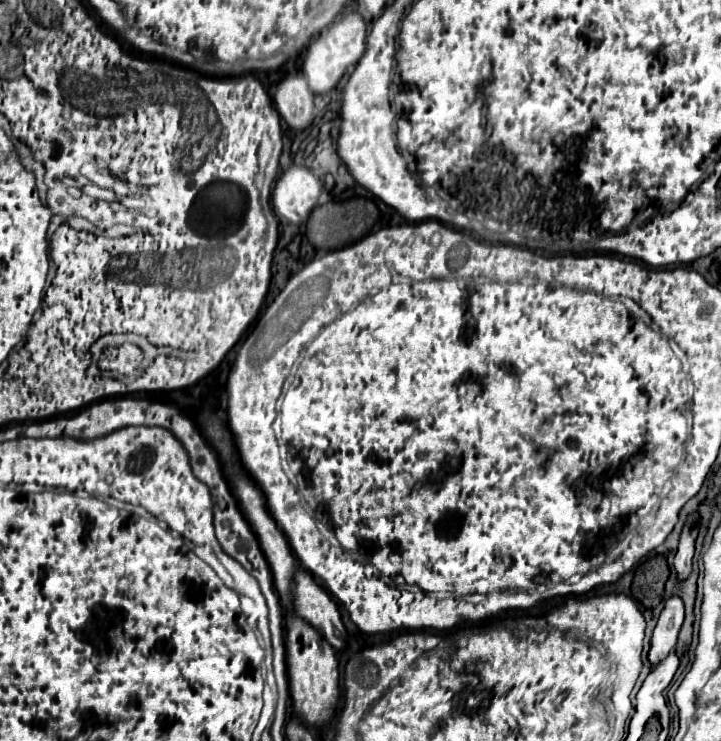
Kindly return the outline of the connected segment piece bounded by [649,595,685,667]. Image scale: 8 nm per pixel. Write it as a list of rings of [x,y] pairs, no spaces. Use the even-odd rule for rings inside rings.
[[[673,595],[665,601],[657,627],[653,631],[653,639],[651,639],[651,651],[649,651],[651,667],[655,667],[667,653],[675,649],[677,635],[683,623],[683,611],[685,609],[679,595]]]

